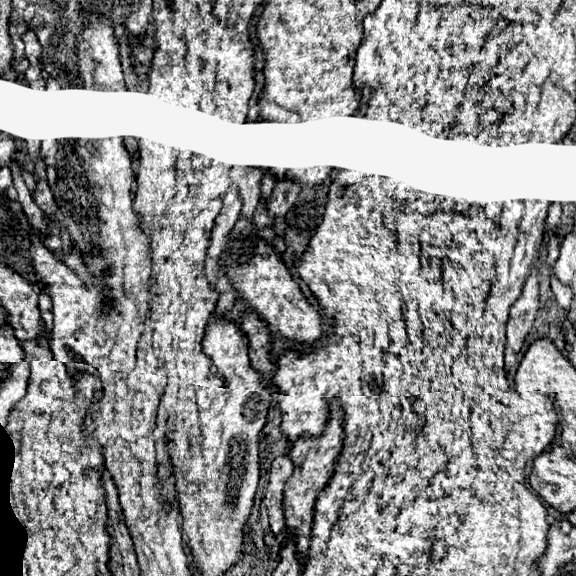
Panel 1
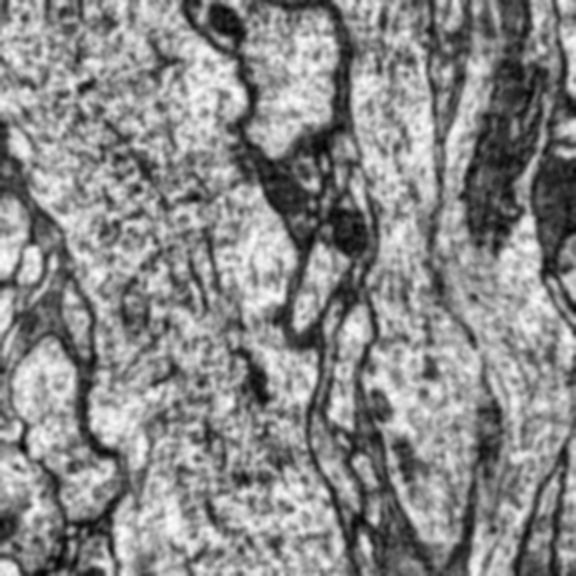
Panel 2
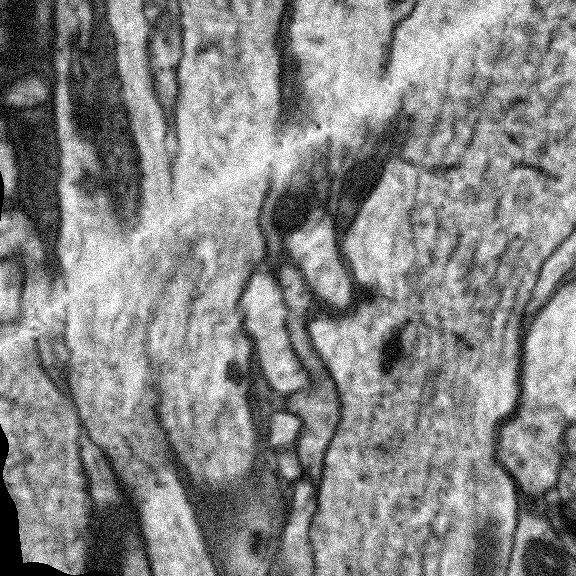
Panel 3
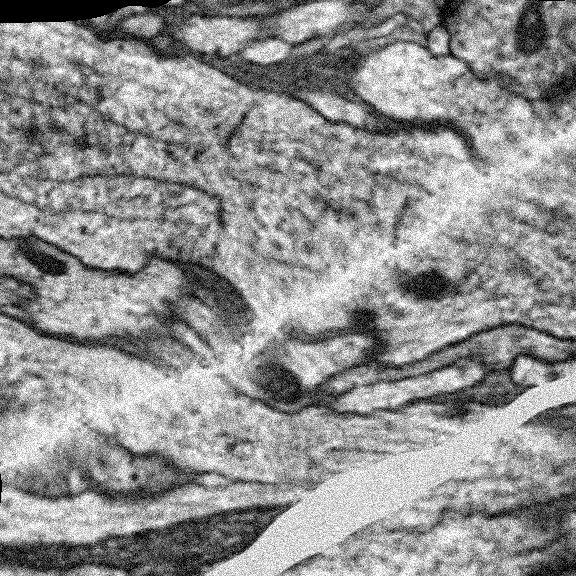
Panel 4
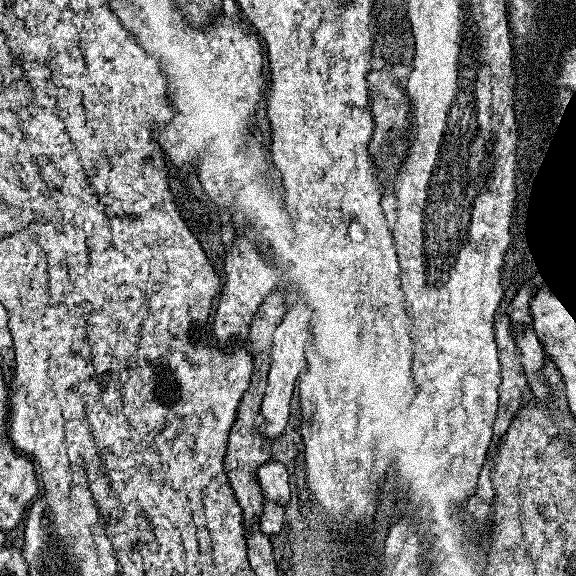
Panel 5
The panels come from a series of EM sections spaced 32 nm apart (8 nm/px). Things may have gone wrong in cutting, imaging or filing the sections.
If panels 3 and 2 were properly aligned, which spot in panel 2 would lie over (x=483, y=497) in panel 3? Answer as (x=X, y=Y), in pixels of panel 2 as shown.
(x=143, y=521)

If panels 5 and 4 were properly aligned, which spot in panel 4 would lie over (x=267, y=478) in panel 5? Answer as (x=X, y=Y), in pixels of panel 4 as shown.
(x=528, y=364)

